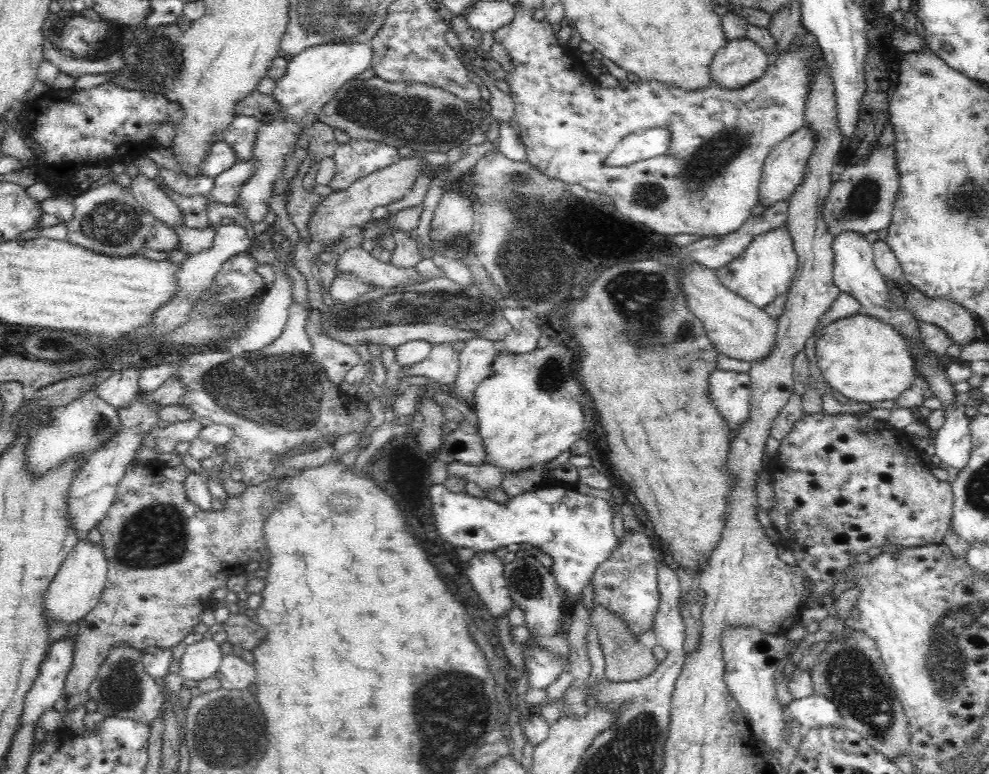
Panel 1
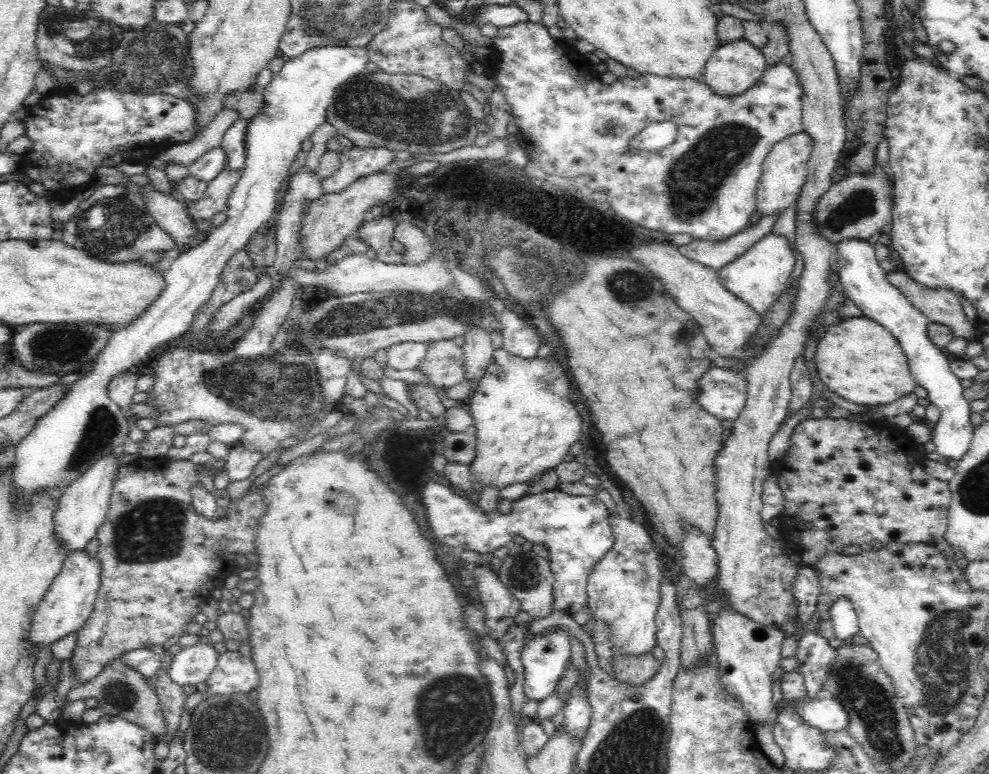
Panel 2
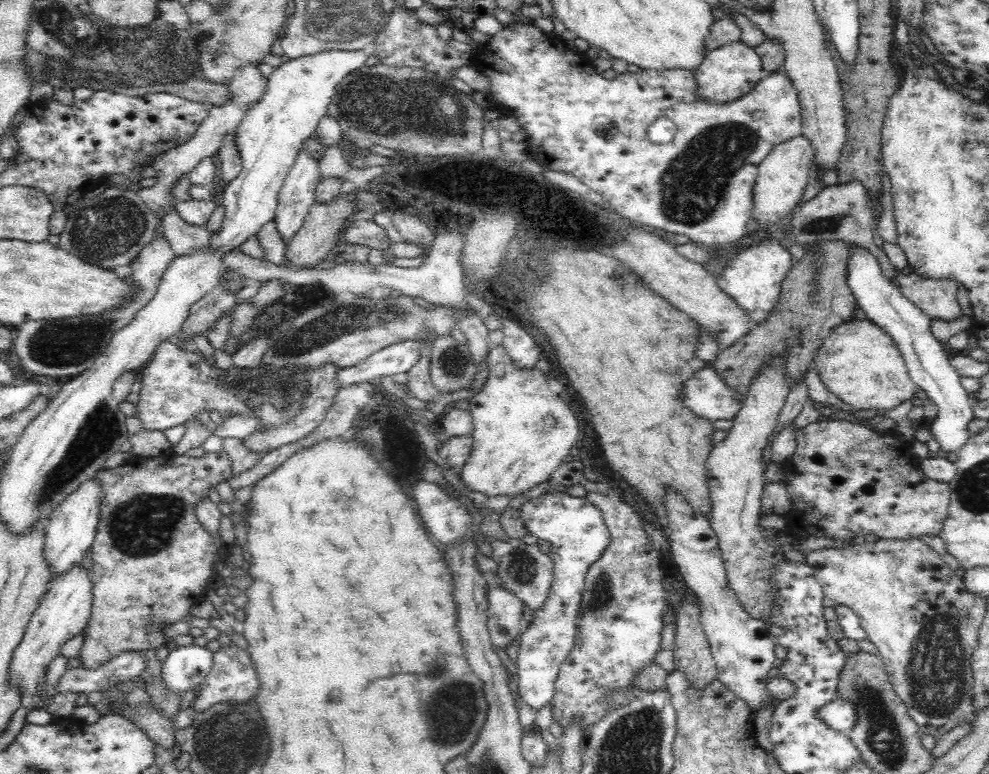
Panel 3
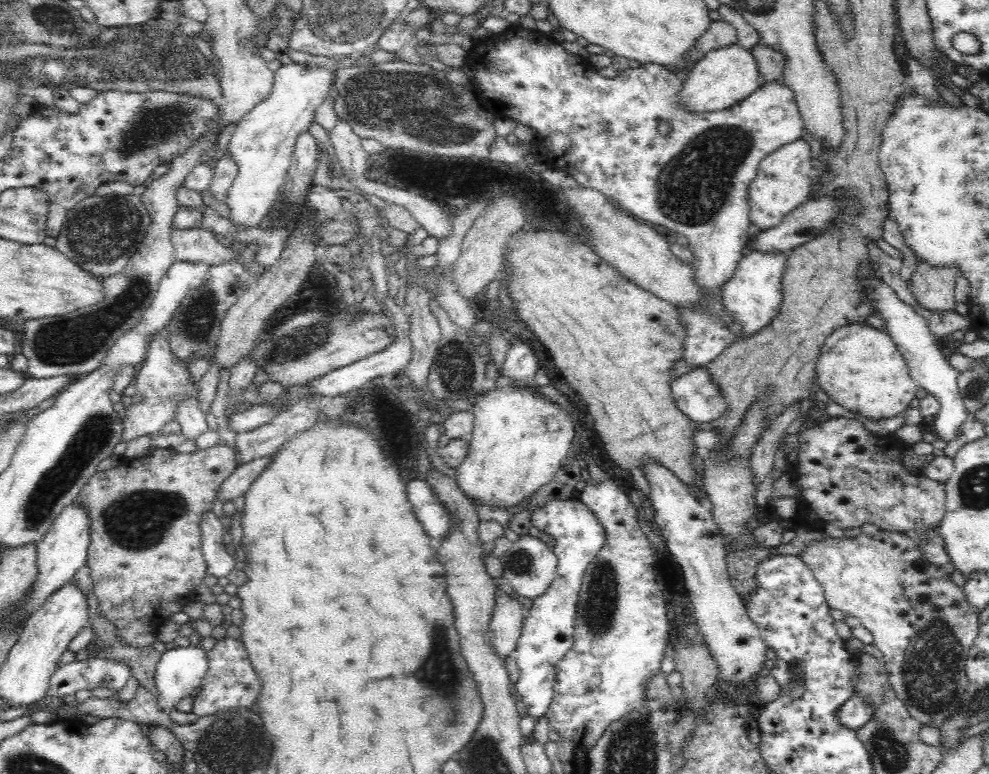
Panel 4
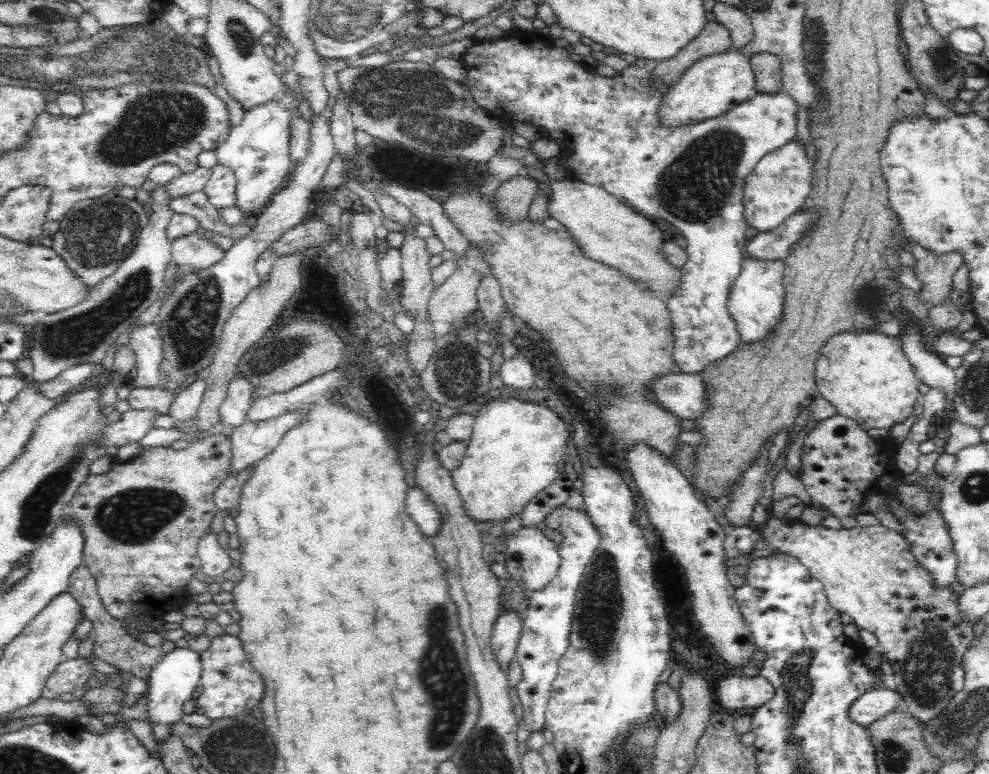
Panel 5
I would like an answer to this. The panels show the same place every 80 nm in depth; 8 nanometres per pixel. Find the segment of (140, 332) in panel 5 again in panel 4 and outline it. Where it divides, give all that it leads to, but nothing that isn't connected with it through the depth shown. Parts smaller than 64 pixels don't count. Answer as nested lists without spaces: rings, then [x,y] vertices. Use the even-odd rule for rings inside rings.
[[[160,335],[150,340],[146,351],[146,360],[140,364],[138,378],[133,381],[140,394],[140,402],[133,402],[126,416],[123,418],[124,432],[122,441],[128,443],[143,435],[154,434],[162,431],[165,424],[177,420],[177,406],[182,399],[198,397],[199,377],[191,374],[188,367],[180,365],[178,358],[171,352],[170,344]]]

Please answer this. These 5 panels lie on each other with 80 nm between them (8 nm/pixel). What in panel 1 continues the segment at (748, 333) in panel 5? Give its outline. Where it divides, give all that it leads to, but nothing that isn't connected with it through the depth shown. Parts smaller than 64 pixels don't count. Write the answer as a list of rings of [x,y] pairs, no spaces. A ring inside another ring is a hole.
[[[784,225],[755,236],[740,257],[714,271],[718,280],[728,290],[732,290],[758,309],[764,309],[778,295],[788,291],[792,277],[797,271],[797,258],[791,234]]]

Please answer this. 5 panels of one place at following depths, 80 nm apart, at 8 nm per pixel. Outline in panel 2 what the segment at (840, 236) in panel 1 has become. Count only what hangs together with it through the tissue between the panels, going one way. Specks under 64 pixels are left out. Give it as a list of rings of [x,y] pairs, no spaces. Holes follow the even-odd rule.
[[[844,238],[834,244],[834,275],[842,287],[842,292],[862,311],[863,316],[871,318],[890,331],[894,339],[900,343],[903,353],[908,358],[910,373],[914,381],[920,384],[920,389],[928,391],[930,402],[935,404],[941,412],[939,421],[934,426],[931,440],[936,445],[935,452],[948,460],[958,462],[970,447],[973,438],[973,425],[970,421],[971,410],[968,401],[962,398],[961,380],[950,371],[948,358],[940,352],[937,346],[927,336],[927,320],[920,310],[914,308],[898,290],[893,287],[886,278],[878,260],[874,256],[874,247],[868,241],[857,238]]]

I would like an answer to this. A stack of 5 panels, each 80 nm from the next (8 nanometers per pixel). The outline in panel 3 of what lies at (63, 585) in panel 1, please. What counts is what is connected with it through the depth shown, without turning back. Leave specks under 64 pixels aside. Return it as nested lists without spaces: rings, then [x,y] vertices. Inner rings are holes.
[[[80,564],[56,577],[30,617],[23,639],[14,651],[7,676],[7,684],[23,695],[41,694],[45,688],[46,670],[51,661],[58,657],[60,646],[85,629],[93,605],[91,570]]]

